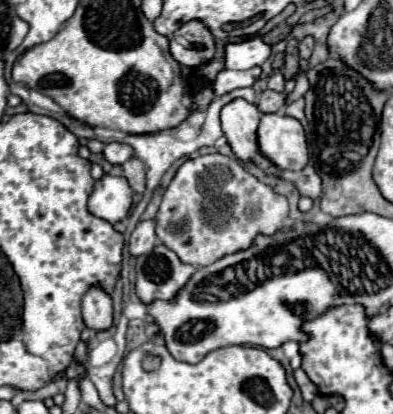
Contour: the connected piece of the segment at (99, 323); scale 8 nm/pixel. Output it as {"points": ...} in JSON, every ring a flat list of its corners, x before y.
{"points":[[94,284,84,292,82,318,92,330,108,330,112,326,112,298,100,284]]}

